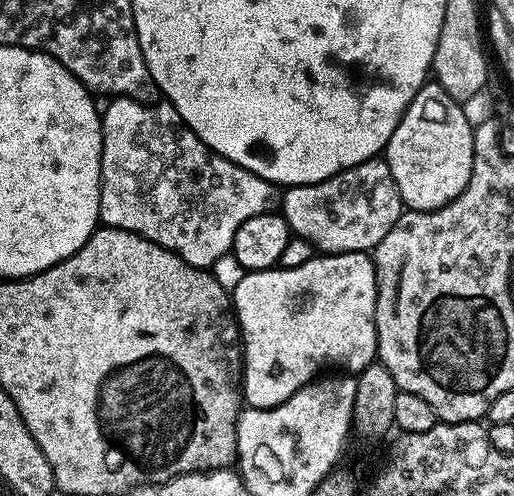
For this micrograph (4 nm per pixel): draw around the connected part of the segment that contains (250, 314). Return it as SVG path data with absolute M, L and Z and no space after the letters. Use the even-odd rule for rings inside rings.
M368 252L363 253L331 253L328 255L315 255L303 267L283 269L274 267L271 269L259 269L246 272L240 283L231 290L231 300L237 314L237 323L241 331L241 343L243 346L243 401L250 409L270 409L295 395L318 376L324 365L342 365L342 370L356 375L362 369L366 369L372 361L378 360L377 332L375 331L375 303L377 302L377 272L373 266L372 256Z

